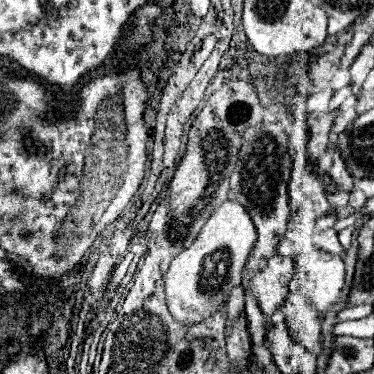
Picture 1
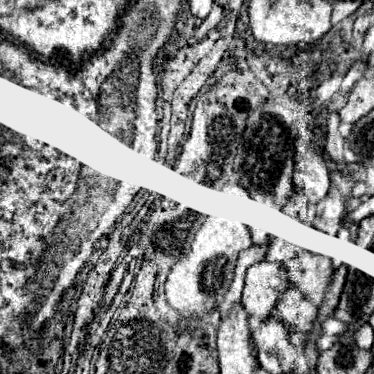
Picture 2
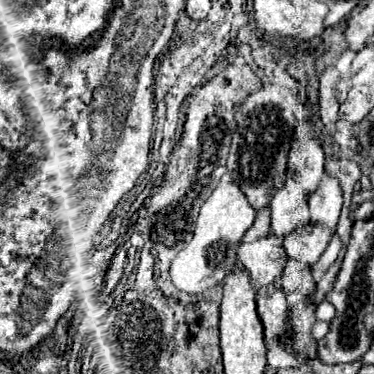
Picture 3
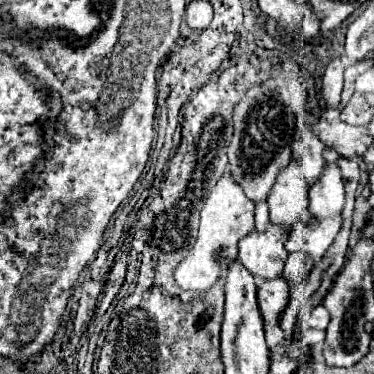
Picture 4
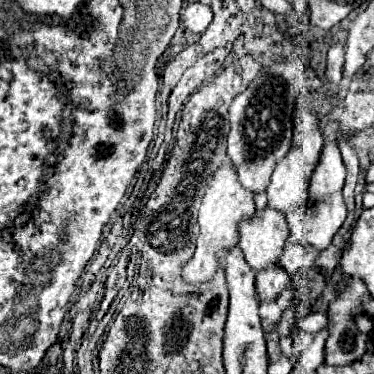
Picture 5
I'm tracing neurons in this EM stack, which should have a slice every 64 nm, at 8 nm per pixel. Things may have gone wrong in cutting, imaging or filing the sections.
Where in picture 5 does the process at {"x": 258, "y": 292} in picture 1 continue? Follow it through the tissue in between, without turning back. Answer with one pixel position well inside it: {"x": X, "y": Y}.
{"x": 262, "y": 238}

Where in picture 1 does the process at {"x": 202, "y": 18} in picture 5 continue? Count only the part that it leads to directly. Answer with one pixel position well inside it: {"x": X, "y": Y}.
{"x": 200, "y": 2}

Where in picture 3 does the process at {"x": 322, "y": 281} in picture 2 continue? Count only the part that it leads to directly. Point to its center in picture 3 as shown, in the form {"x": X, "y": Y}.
{"x": 308, "y": 244}

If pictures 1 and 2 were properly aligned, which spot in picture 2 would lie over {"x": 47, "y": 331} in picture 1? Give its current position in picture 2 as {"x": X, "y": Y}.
{"x": 40, "y": 350}

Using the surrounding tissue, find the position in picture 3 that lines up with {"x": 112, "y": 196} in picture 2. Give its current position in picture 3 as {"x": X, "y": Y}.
{"x": 114, "y": 181}

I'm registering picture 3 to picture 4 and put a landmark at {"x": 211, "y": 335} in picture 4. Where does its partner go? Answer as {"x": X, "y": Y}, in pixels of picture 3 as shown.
{"x": 209, "y": 330}

